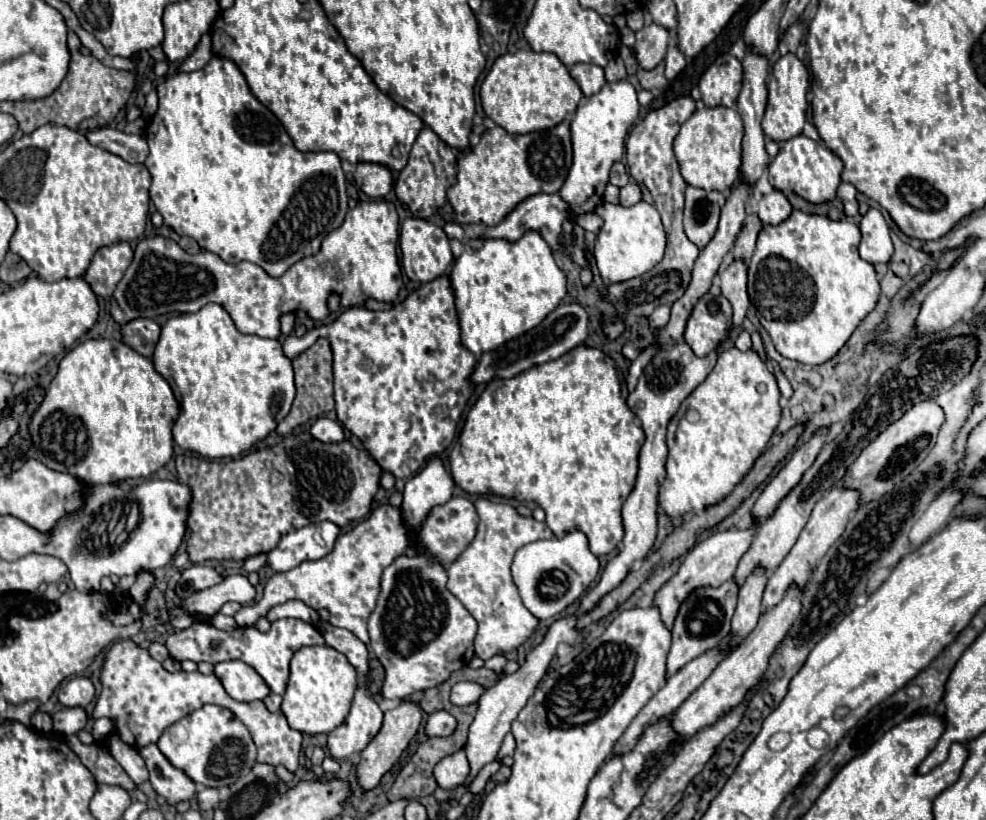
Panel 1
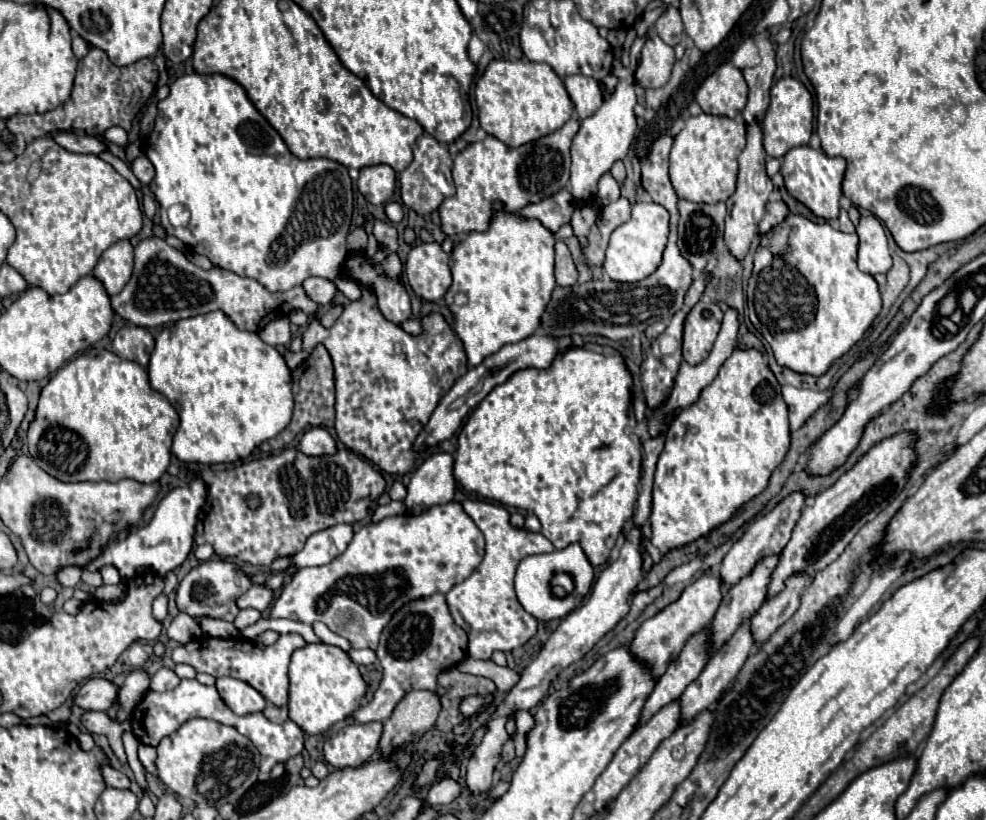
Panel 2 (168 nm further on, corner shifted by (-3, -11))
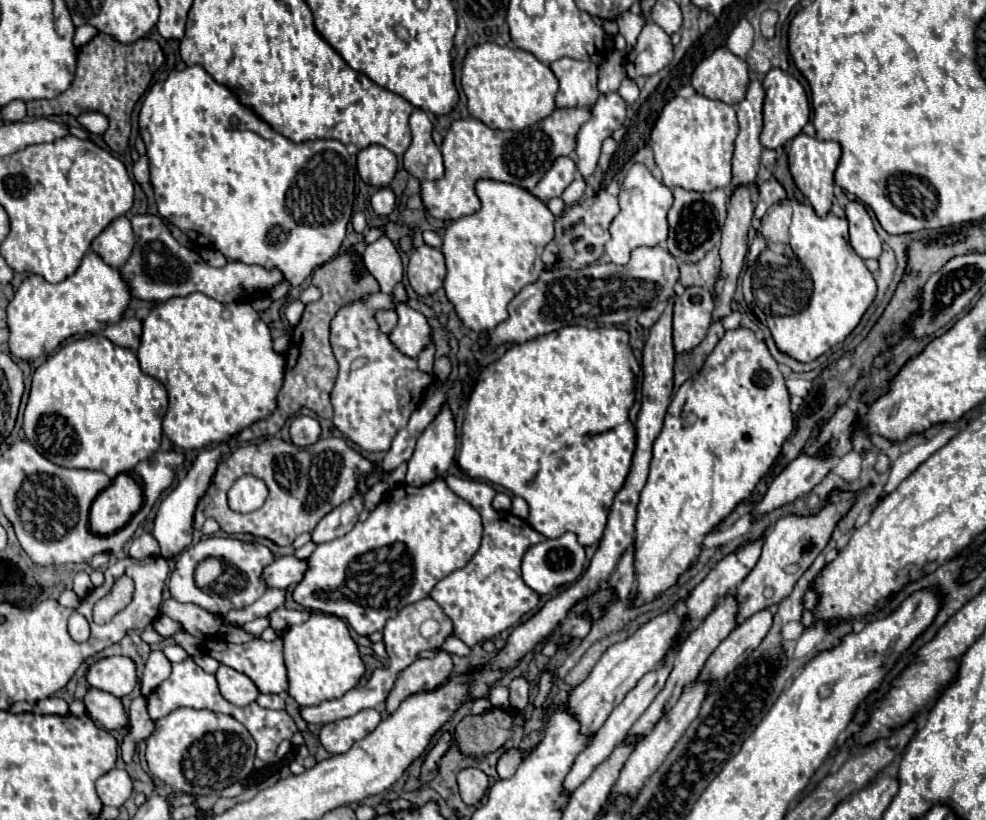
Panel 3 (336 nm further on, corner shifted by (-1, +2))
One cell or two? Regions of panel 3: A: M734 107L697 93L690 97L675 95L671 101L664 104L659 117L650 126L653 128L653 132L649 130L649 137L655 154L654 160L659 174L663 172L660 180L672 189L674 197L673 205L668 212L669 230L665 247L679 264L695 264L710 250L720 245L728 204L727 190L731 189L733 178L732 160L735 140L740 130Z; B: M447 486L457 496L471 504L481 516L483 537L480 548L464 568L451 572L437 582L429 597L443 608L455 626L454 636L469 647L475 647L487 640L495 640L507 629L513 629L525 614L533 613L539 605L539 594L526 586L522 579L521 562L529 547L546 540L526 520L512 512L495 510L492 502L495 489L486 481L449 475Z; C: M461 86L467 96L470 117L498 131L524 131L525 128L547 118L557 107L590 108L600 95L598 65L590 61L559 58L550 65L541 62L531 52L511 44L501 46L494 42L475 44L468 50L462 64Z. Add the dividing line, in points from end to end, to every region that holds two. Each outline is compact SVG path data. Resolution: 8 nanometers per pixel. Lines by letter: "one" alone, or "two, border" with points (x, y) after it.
A: two, border (672, 189), (679, 186), (694, 191), (708, 191), (715, 188), (724, 188), (726, 190)
B: one
C: two, border (550, 65), (550, 69), (558, 81), (555, 97), (557, 106)

